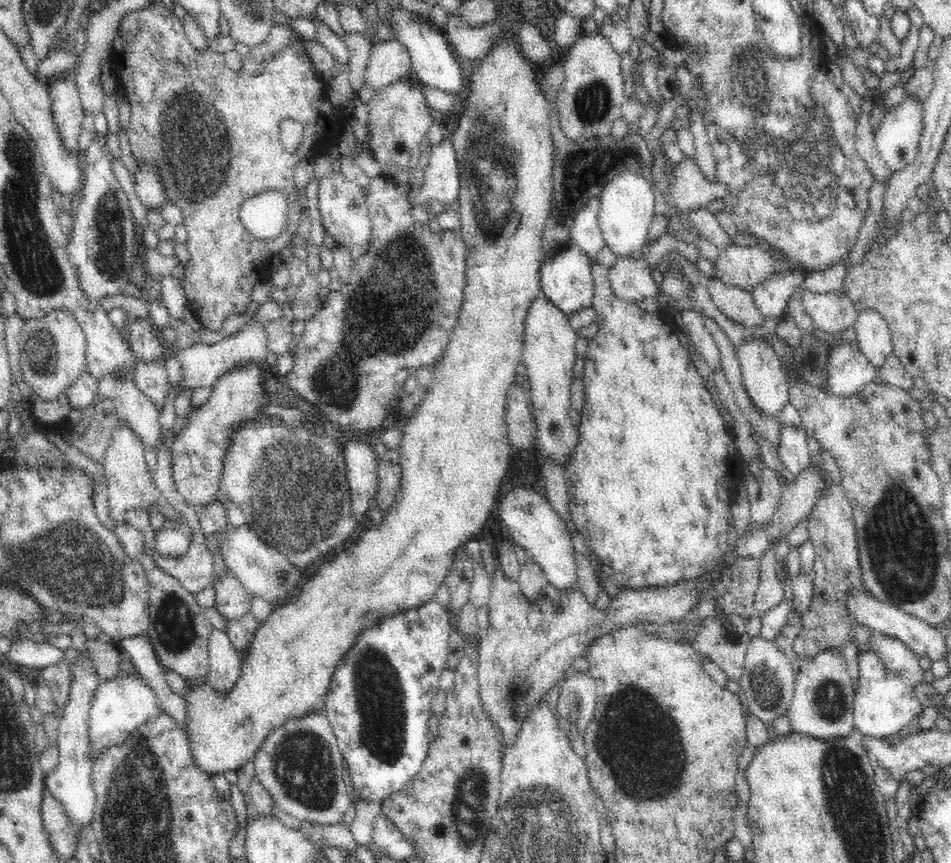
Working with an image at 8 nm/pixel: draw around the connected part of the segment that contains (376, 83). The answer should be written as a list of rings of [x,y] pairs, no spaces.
[[[396,40],[376,43],[371,52],[365,73],[365,84],[374,90],[414,78],[412,53]]]

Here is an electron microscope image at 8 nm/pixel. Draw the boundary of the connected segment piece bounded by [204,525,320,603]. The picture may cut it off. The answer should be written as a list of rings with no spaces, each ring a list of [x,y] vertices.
[[[246,525],[232,528],[232,530],[228,527],[210,537],[205,536],[204,545],[212,558],[220,555],[224,559],[226,568],[230,570],[232,576],[236,577],[236,580],[240,581],[242,588],[246,589],[249,595],[260,597],[271,603],[285,602],[291,596],[290,592],[294,592],[294,589],[298,588],[298,582],[305,584],[313,576],[313,567],[316,572],[320,565],[319,562],[316,562],[316,564],[308,564],[305,568],[292,566],[284,554],[281,554],[276,548],[266,545]]]

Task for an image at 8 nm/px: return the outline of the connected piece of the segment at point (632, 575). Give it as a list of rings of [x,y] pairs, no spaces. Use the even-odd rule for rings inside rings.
[[[594,262],[592,267],[595,280],[592,308],[596,311],[596,334],[589,339],[584,357],[584,405],[578,419],[577,446],[565,463],[564,478],[569,498],[570,514],[587,548],[599,556],[601,562],[613,571],[616,586],[628,589],[643,589],[666,584],[678,584],[680,580],[692,580],[708,568],[714,567],[728,550],[728,533],[732,526],[731,504],[735,484],[745,471],[737,450],[732,431],[725,425],[723,416],[706,390],[706,378],[692,365],[686,348],[680,344],[678,336],[668,328],[658,312],[648,314],[642,303],[624,300],[612,292],[609,268]]]

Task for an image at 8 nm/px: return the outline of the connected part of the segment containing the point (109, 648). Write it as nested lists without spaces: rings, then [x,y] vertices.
[[[94,638],[86,639],[85,652],[89,653],[100,680],[108,681],[118,675],[118,664],[122,651],[112,643],[100,642]]]

